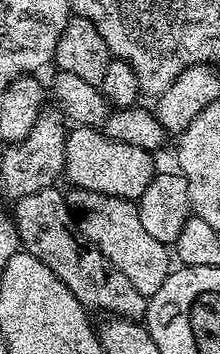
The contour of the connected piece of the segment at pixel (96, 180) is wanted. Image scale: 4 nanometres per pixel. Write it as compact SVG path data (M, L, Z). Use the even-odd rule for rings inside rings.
M73 126L65 137L64 179L75 188L95 190L99 194L118 196L124 200L136 201L151 186L151 178L159 168L153 165L154 153L125 142L113 141L104 131L93 126Z

